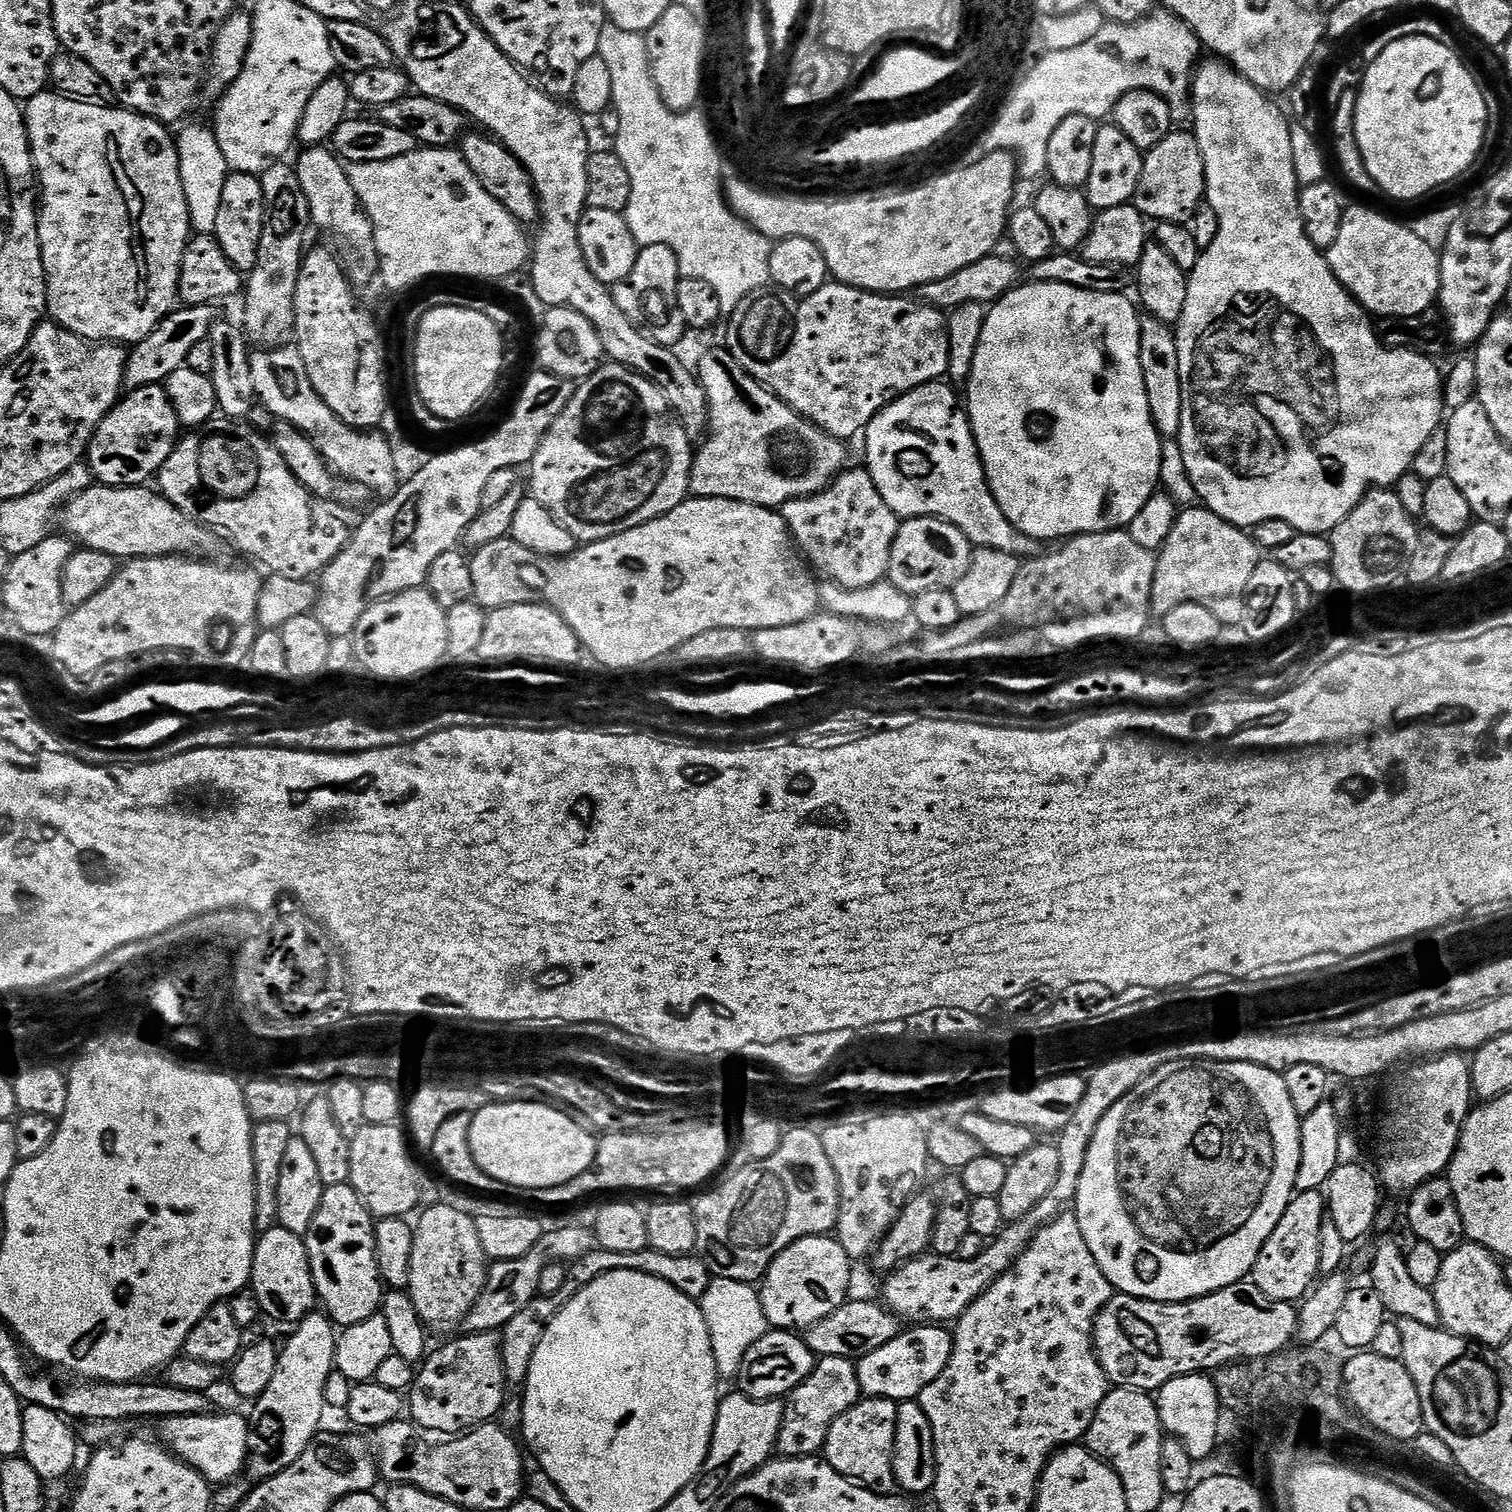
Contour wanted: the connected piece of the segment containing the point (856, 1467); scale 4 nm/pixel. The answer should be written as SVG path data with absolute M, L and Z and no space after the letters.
M864 1398L859 1404L838 1417L830 1426L830 1434L826 1434L826 1442L822 1453L823 1459L838 1474L865 1488L881 1494L888 1494L897 1487L892 1455L894 1454L894 1438L896 1437L895 1400Z

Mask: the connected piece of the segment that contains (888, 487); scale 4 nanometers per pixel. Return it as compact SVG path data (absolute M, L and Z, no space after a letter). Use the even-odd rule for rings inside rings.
M937 382L934 384L923 384L914 390L910 390L906 394L902 394L894 402L890 402L880 413L873 418L868 427L862 433L862 441L864 440L864 452L868 455L866 467L870 478L874 478L874 486L878 486L878 494L882 494L882 498L886 498L886 506L890 506L890 510L894 510L894 514L901 518L911 518L914 516L933 516L939 520L950 522L954 526L958 526L958 530L962 530L962 534L966 534L966 538L976 548L989 548L990 550L1002 550L1002 554L1014 554L1017 558L1027 558L1029 556L1039 556L1042 552L1041 541L1030 538L1026 534L1019 532L1012 523L1006 518L1006 514L1002 514L1002 510L998 506L998 502L994 498L994 494L988 485L988 479L984 473L984 464L980 460L980 451L976 448L976 439L972 433L972 424L968 420L968 413L962 407L962 400L956 397L957 389L948 382Z

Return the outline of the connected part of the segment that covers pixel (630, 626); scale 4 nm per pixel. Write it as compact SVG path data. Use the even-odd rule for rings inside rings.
M709 496L686 499L678 506L674 506L674 510L670 510L642 526L634 526L634 530L626 530L617 536L577 547L576 551L571 552L569 556L539 556L526 550L526 546L514 542L511 538L505 538L475 549L471 553L470 559L474 574L472 594L476 603L484 607L485 610L505 608L511 604L547 604L566 621L570 630L574 630L574 634L579 638L583 651L587 655L589 652L598 663L605 664L608 668L620 668L616 670L636 668L639 664L651 665L659 656L668 656L683 643L688 642L690 638L695 638L698 634L705 633L706 630L741 628L743 632L751 634L758 628L801 624L803 620L809 620L810 617L817 615L819 608L816 607L820 604L820 592L816 589L817 577L813 575L809 565L802 559L801 553L794 547L794 541L779 511L737 500L723 500Z

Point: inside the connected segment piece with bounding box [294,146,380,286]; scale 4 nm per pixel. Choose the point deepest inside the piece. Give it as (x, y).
(334, 206)

